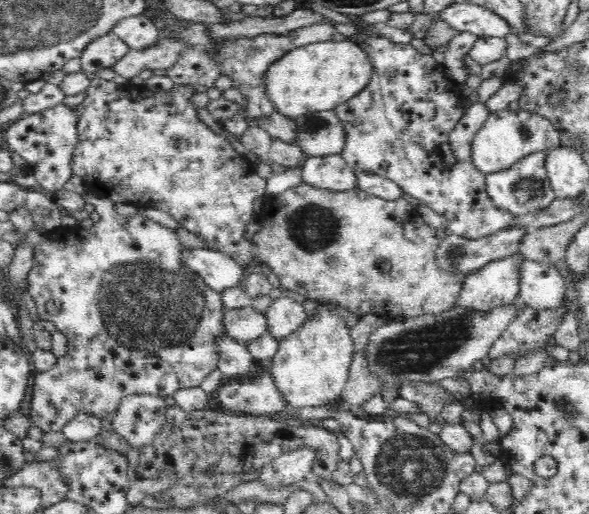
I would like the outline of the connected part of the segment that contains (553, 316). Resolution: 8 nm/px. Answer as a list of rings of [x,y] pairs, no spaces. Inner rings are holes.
[[[565,298],[559,302],[559,306],[553,306],[553,308],[536,308],[527,304],[515,306],[515,312],[513,312],[511,320],[507,322],[505,330],[501,330],[501,334],[489,348],[489,359],[511,358],[515,362],[529,356],[529,354],[535,354],[535,352],[542,352],[544,355],[547,349],[553,351],[557,346],[555,333],[564,321],[568,310],[569,307]]]

